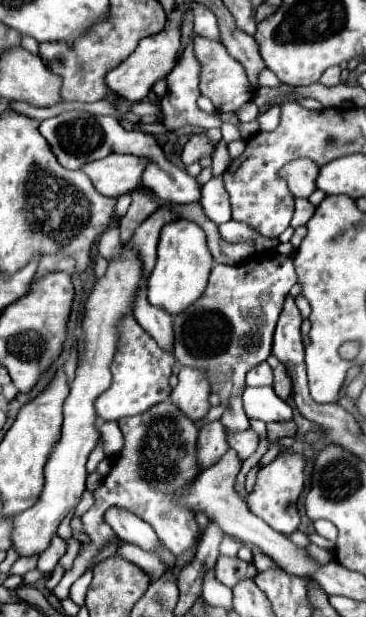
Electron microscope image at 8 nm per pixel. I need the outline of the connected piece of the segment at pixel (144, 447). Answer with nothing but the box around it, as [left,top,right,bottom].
[53,399,201,599]

